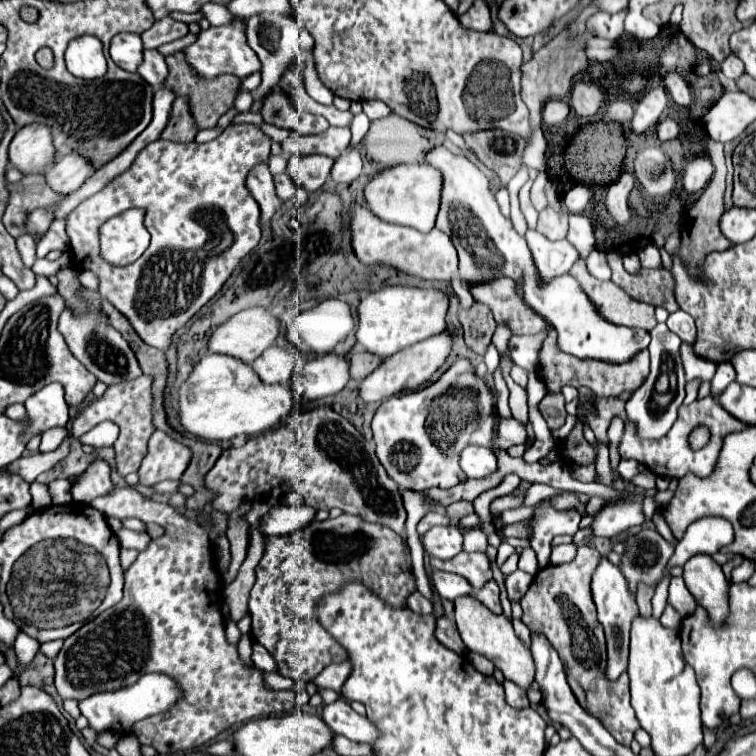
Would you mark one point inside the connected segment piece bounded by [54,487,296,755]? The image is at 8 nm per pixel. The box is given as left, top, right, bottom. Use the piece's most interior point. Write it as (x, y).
(170, 620)

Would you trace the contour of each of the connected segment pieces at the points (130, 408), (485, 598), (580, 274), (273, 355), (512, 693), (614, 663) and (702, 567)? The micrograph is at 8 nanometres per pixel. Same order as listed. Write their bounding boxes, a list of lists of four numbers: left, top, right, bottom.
[[72,375,156,477],[474,579,502,613],[570,259,656,331],[250,347,306,383],[504,681,530,707],[592,557,638,681],[684,555,730,627]]

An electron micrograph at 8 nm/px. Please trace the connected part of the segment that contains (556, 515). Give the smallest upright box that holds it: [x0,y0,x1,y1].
[530,501,580,568]

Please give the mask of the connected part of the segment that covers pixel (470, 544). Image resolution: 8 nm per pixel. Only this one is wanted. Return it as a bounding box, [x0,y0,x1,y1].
[464,529,488,551]

